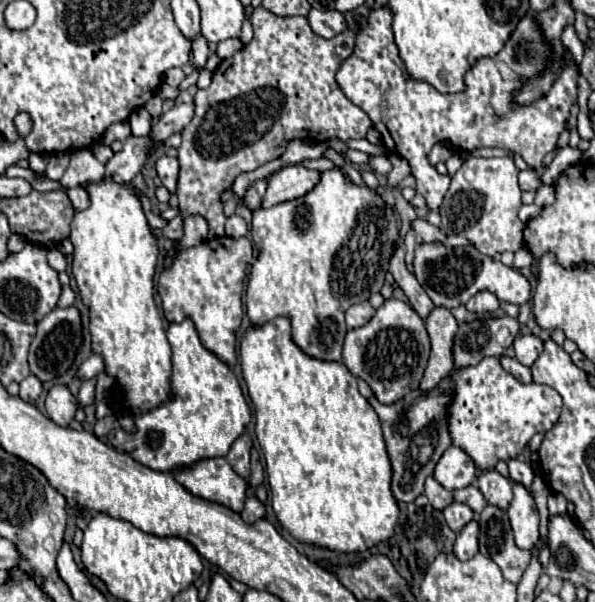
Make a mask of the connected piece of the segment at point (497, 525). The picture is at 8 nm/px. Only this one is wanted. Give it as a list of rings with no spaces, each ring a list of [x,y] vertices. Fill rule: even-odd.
[[[488,504],[476,520],[480,524],[480,554],[494,560],[506,580],[518,584],[530,562],[530,552],[514,544],[506,510]]]

